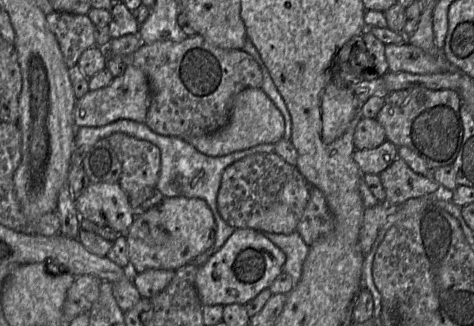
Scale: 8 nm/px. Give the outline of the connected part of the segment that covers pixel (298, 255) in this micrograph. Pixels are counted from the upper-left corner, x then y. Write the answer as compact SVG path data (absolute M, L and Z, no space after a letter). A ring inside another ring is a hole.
M297 231L290 234L261 233L284 252L286 261L283 271L292 277L294 287L301 277L303 263L309 253L310 246L304 242Z

